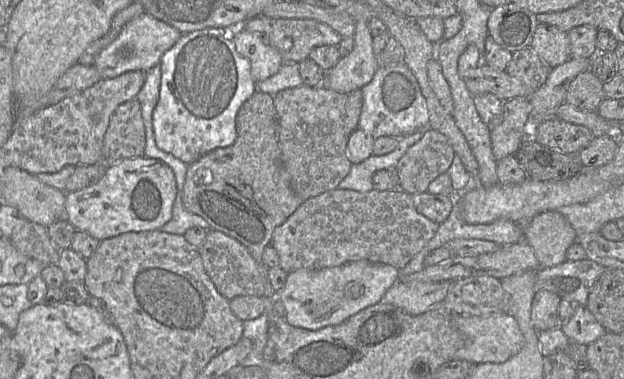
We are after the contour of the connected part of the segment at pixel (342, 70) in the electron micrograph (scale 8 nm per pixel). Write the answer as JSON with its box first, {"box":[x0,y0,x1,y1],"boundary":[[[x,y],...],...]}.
{"box":[325,22,379,93],"boundary":[[[355,22],[356,35],[352,51],[329,70],[325,71],[325,87],[341,93],[361,89],[374,77],[379,68],[373,52],[373,37],[367,22]]]}

